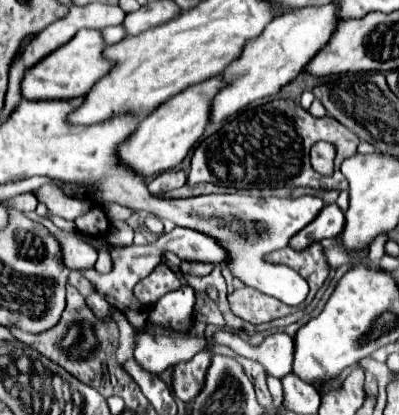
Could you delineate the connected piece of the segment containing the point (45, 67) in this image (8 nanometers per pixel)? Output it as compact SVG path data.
M79 30L73 40L51 52L47 58L43 58L37 66L27 70L21 92L27 100L67 100L67 98L79 98L89 92L89 88L101 80L113 66L109 58L103 56L103 50L107 48L107 42L103 40L101 30Z

